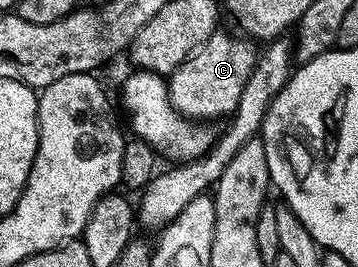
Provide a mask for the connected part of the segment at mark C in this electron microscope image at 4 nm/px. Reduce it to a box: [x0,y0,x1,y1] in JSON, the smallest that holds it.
[168,30,259,122]

